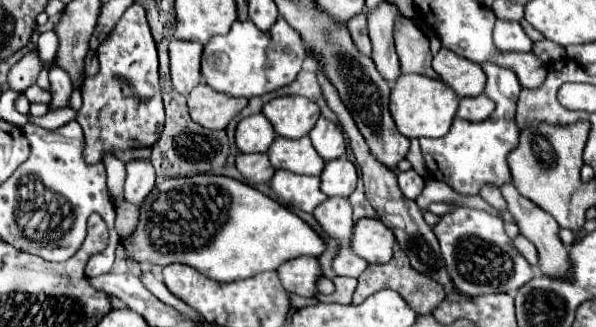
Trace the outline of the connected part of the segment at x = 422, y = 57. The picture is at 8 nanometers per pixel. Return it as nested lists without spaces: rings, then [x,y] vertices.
[[[407,18],[397,24],[395,46],[401,60],[401,72],[405,74],[423,74],[433,80],[441,80],[439,74],[431,68],[429,38]]]

